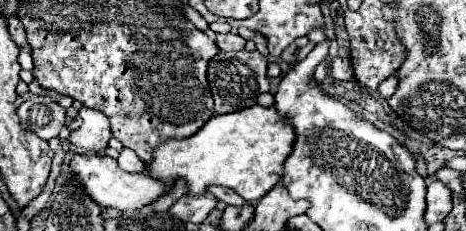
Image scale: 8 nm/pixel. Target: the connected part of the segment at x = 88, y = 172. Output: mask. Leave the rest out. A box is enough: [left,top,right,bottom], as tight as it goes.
[71,155,171,211]

